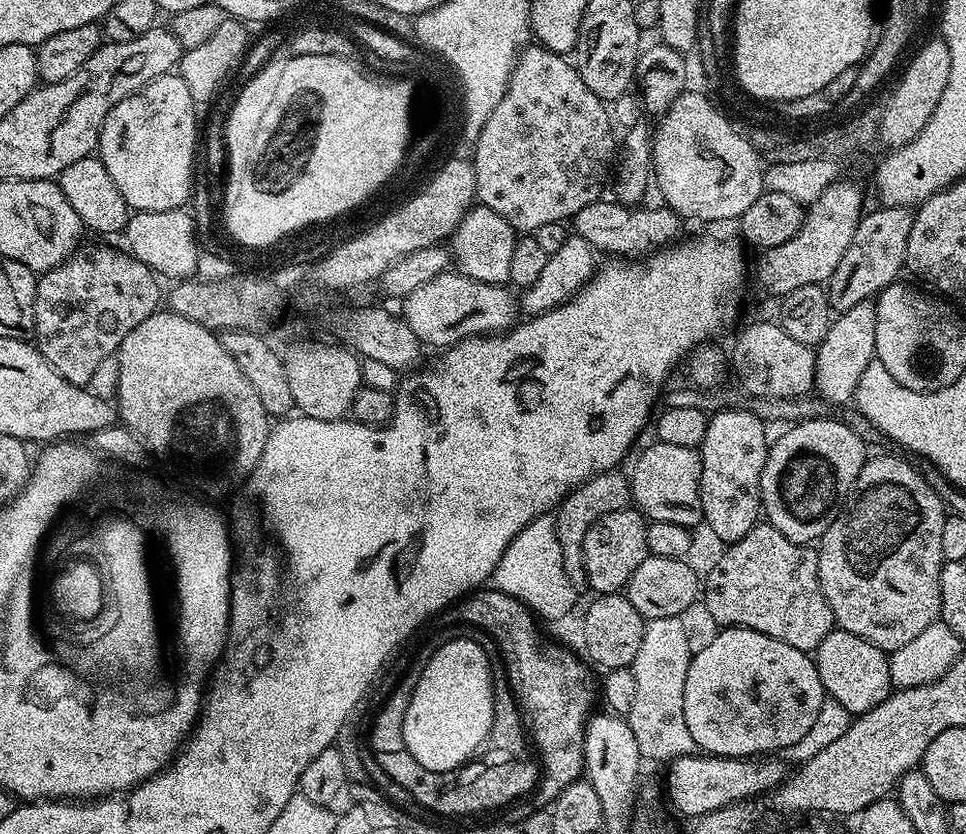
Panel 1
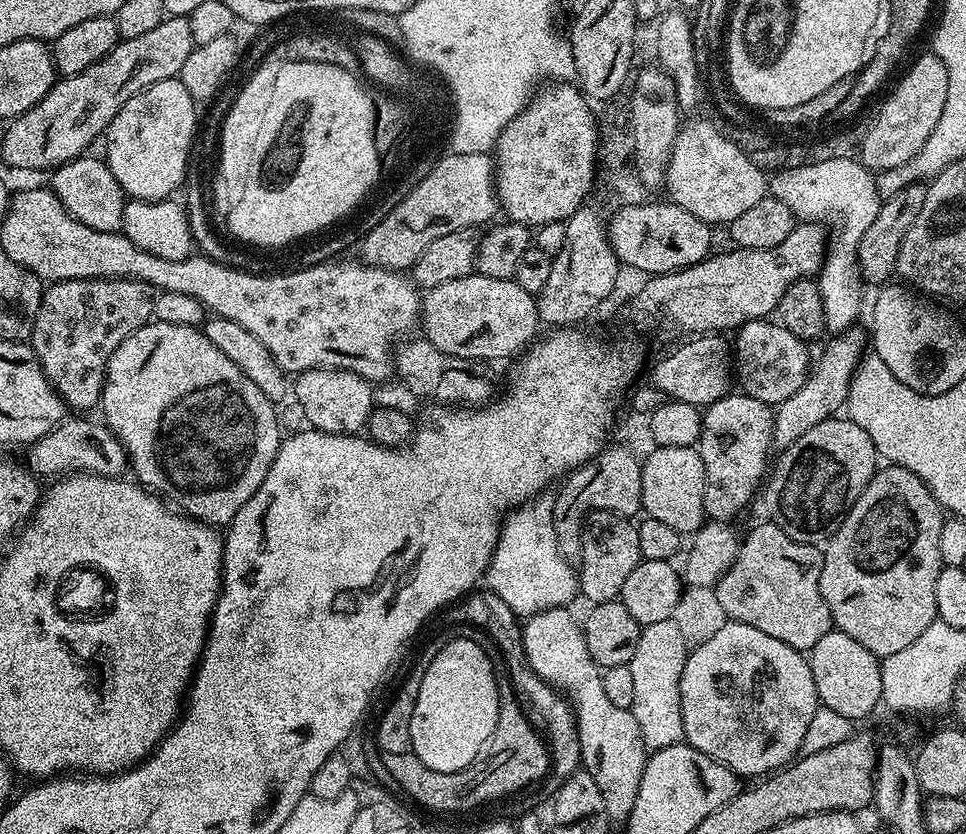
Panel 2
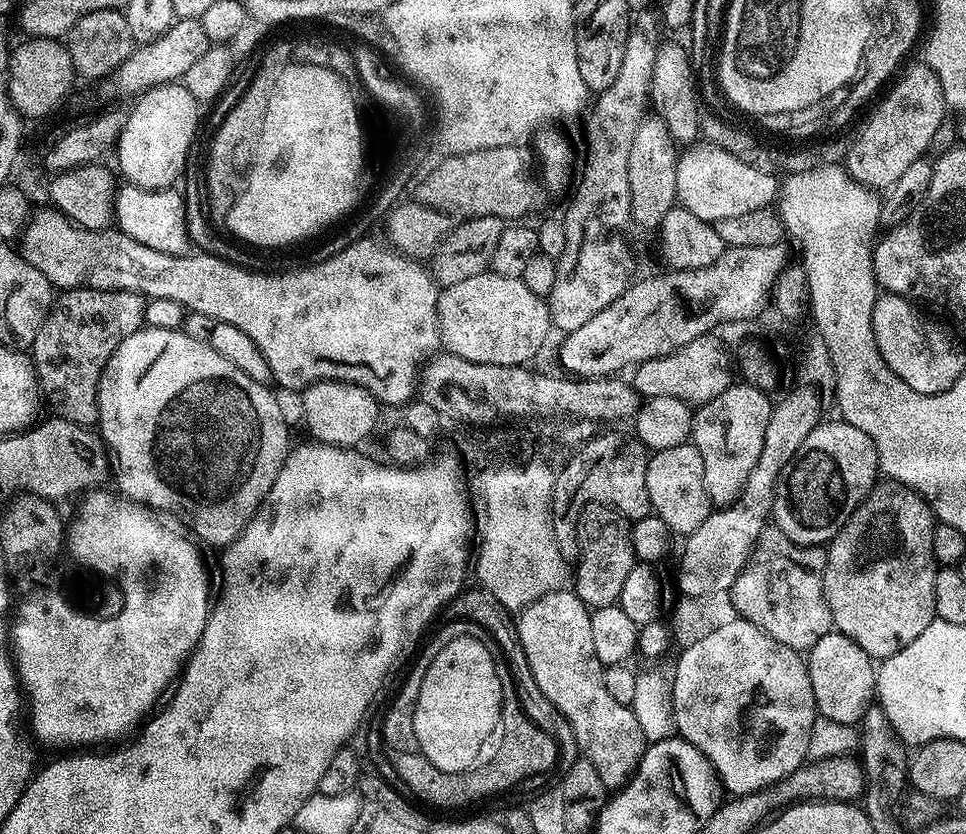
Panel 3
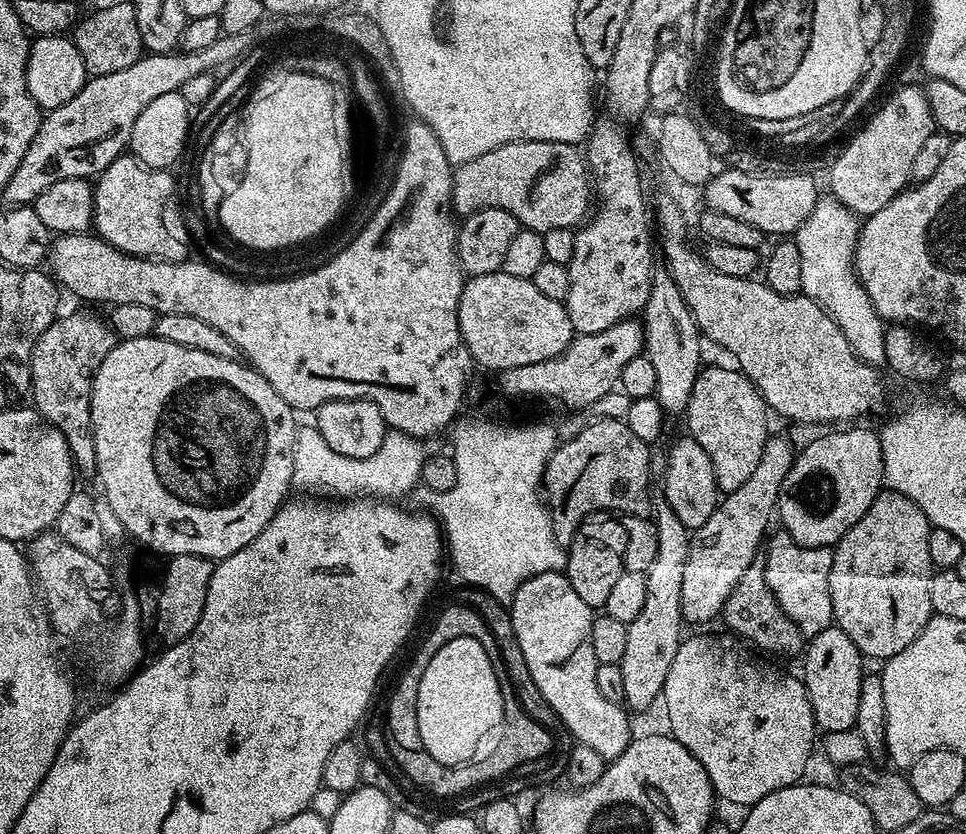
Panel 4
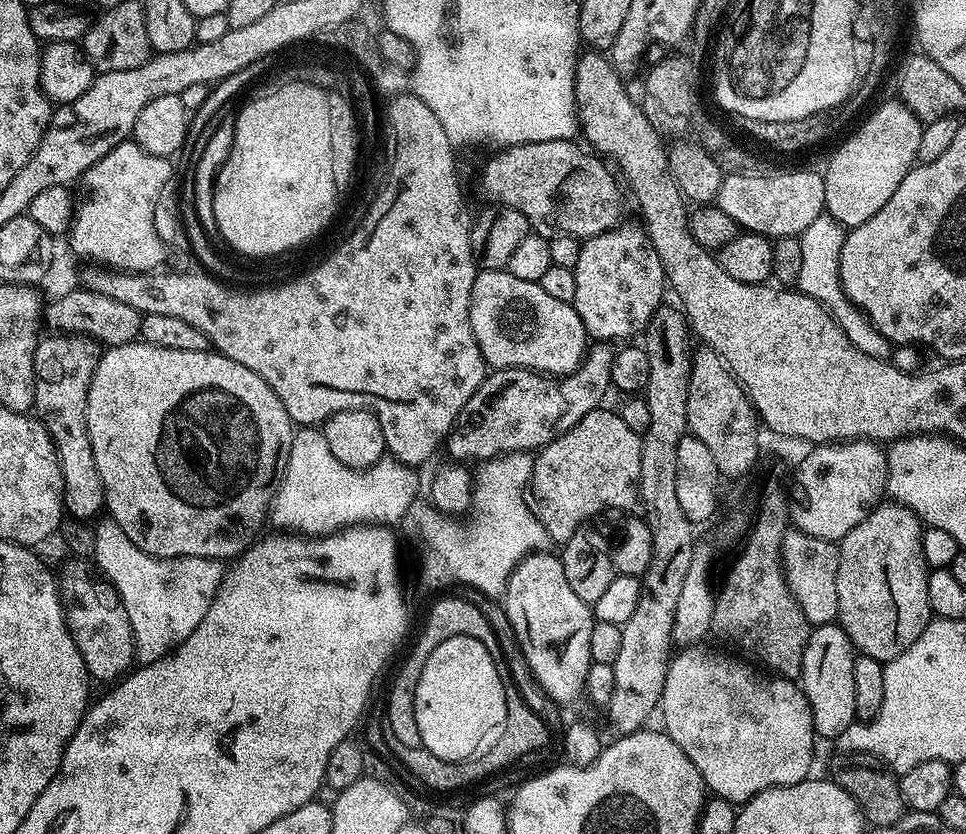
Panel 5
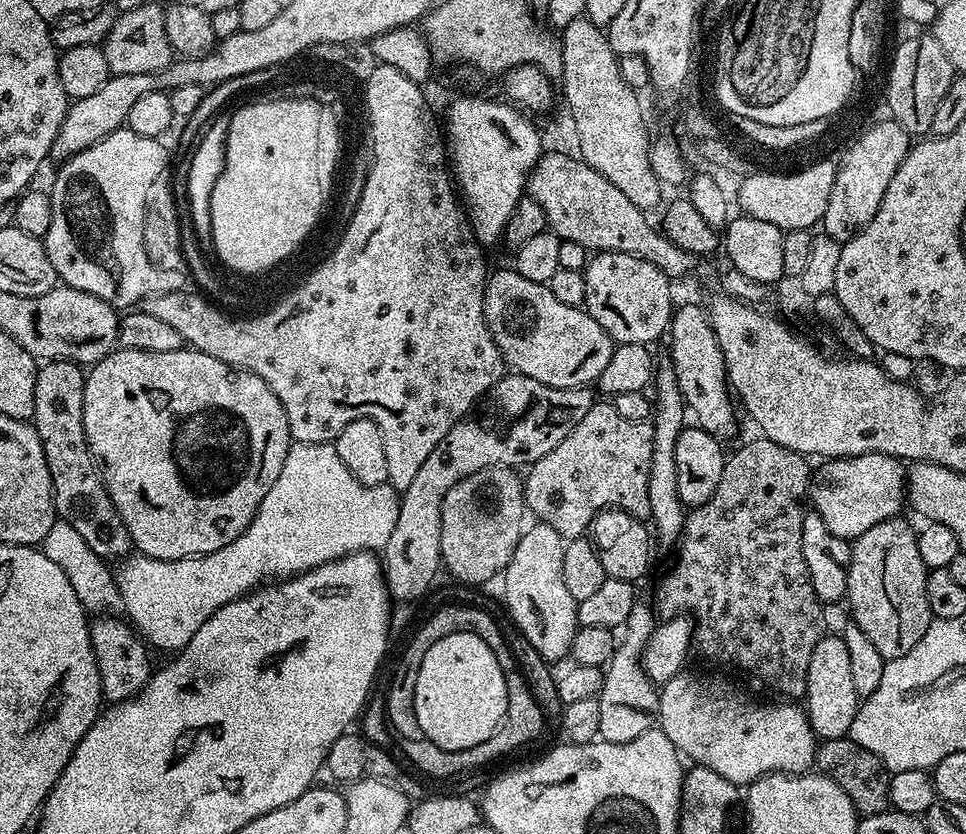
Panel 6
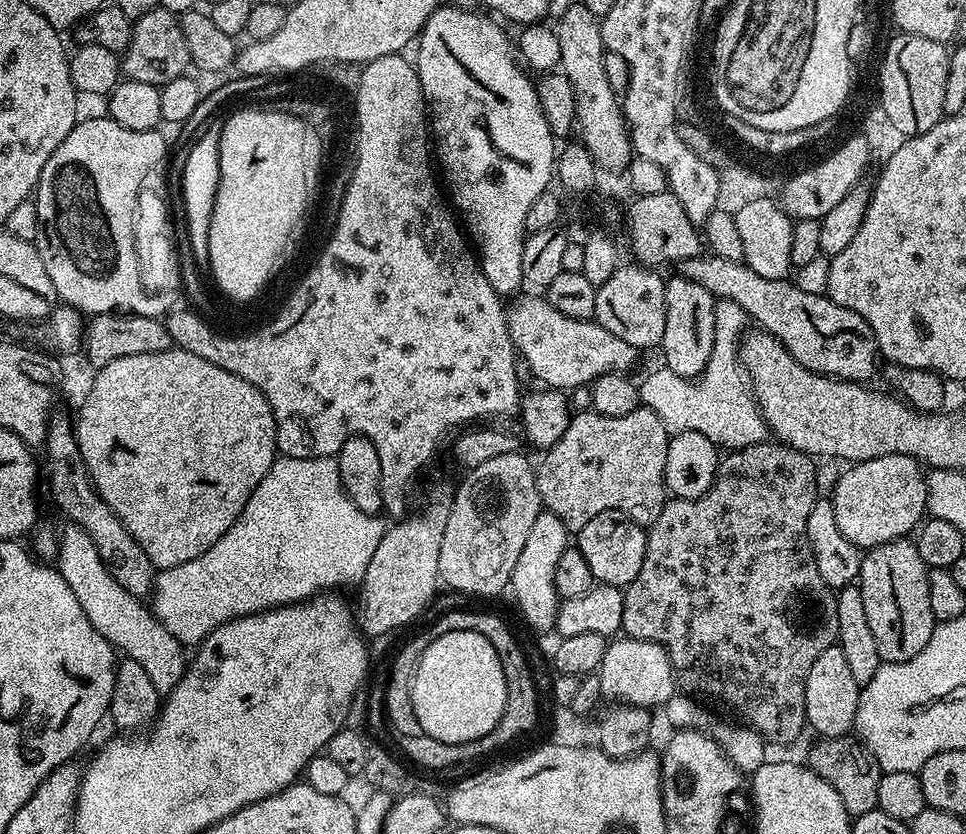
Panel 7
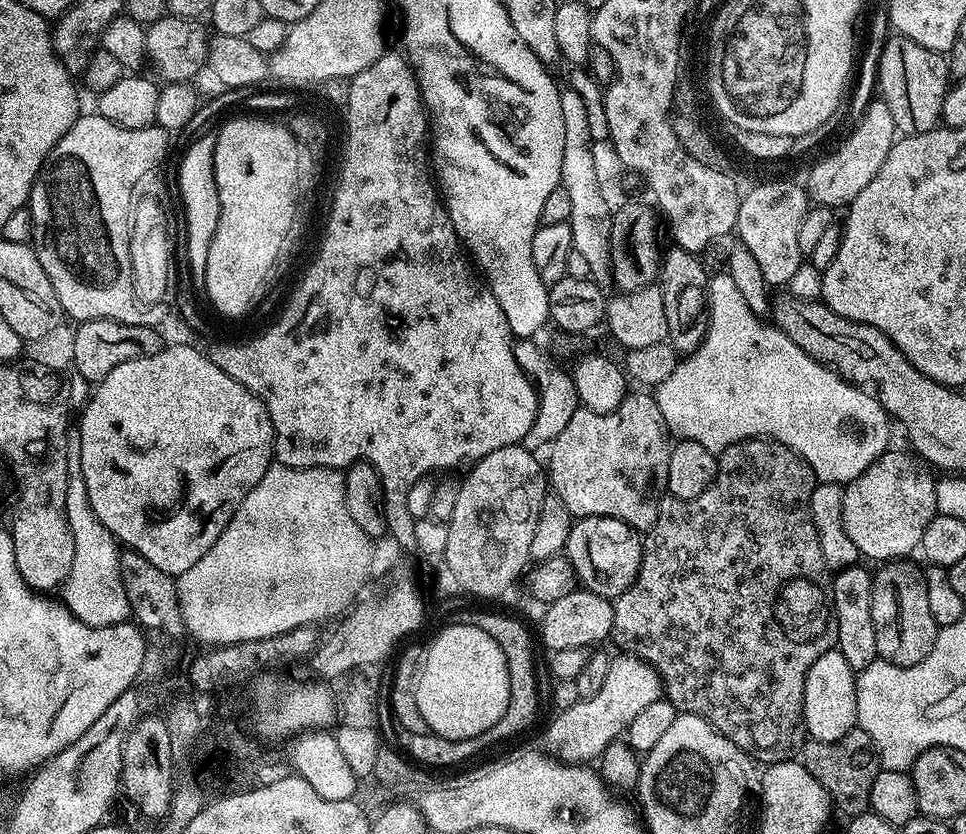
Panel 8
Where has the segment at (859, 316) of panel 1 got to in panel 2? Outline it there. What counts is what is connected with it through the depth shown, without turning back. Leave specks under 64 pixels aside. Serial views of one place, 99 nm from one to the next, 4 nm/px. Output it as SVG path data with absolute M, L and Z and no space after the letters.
M860 326L845 328L843 332L835 333L832 341L824 348L820 357L815 357L804 384L786 402L782 402L775 409L772 418L772 447L776 450L789 448L806 430L814 430L818 422L831 420L837 415L836 412L848 403L848 391L854 370L859 366L860 360L866 354L870 344L869 333L864 333Z

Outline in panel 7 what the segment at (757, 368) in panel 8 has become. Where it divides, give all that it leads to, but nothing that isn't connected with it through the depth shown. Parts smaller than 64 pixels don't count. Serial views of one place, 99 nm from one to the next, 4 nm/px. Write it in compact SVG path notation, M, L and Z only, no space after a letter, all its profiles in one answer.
M717 299L716 337L710 360L695 378L679 376L667 370L652 372L639 381L640 402L662 418L668 433L694 430L706 434L721 449L735 450L763 443L769 437L768 425L760 412L752 382L740 363L740 341L745 335L746 317L736 302Z

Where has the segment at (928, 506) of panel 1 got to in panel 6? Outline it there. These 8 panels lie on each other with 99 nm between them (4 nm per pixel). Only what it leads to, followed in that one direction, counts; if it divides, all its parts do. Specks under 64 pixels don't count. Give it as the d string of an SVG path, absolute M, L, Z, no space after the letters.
M893 518L878 522L878 526L870 526L866 534L857 536L851 541L852 561L846 565L848 570L848 594L846 605L852 611L851 623L856 624L874 642L878 654L882 658L893 660L902 658L906 650L911 650L918 643L918 638L926 634L930 622L934 618L930 610L930 602L926 602L926 578L929 569L922 562L922 554L918 554L918 542L916 541L917 529L911 528L904 518Z

